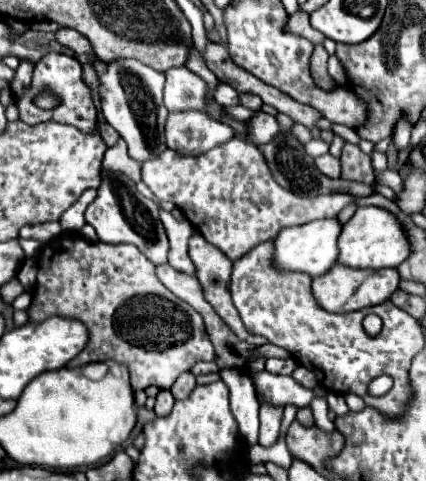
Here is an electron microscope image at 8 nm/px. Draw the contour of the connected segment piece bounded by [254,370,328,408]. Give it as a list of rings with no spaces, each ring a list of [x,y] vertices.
[[[266,370],[254,374],[254,388],[256,388],[256,396],[260,402],[270,402],[272,406],[282,406],[282,408],[286,408],[288,404],[304,408],[304,406],[310,406],[316,394],[318,396],[328,394],[322,386],[308,390],[290,376],[276,376]]]

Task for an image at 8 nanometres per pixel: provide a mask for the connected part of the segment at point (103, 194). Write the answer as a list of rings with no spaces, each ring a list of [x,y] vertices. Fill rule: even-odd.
[[[102,174],[98,196],[86,210],[86,222],[94,226],[98,238],[106,244],[134,244],[138,246],[138,250],[142,250],[142,254],[146,254],[146,258],[154,266],[168,262],[170,246],[166,230],[158,216],[158,206],[154,200],[148,200],[138,194],[136,184],[124,174]]]

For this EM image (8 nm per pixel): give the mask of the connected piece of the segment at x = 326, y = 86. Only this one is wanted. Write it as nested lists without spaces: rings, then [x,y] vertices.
[[[318,44],[314,48],[314,54],[310,58],[310,72],[312,72],[312,78],[314,82],[318,82],[318,86],[326,92],[334,90],[338,84],[334,82],[334,78],[330,78],[328,70],[326,70],[326,62],[328,62],[328,52],[324,50],[322,44]]]

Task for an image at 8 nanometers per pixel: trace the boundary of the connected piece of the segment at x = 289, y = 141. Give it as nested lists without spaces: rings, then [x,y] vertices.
[[[278,134],[274,142],[266,144],[266,146],[260,146],[260,150],[264,152],[264,158],[268,160],[268,166],[276,178],[276,182],[280,186],[284,186],[286,190],[298,194],[298,196],[318,196],[318,194],[332,194],[332,192],[346,192],[354,196],[365,197],[373,193],[373,189],[370,186],[365,186],[362,183],[355,181],[332,180],[332,178],[326,178],[324,174],[320,174],[320,170],[314,166],[314,160],[304,152],[304,146],[292,136],[292,134]]]

